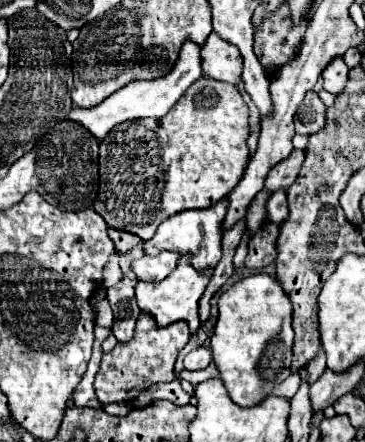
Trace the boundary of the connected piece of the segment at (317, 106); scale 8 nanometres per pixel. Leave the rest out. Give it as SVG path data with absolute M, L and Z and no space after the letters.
M308 92L296 112L296 118L294 118L296 134L310 136L314 132L320 132L324 128L324 110L326 110L326 106L318 98L318 94Z

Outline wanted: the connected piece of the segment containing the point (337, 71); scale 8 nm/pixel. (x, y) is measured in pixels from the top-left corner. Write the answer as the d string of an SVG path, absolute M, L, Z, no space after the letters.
M334 58L322 72L322 86L324 90L332 92L332 94L340 94L346 86L346 80L348 80L348 66L344 62L344 58Z

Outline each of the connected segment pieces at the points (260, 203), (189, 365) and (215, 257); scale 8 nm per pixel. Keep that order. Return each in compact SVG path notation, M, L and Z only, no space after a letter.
M266 189L261 190L253 199L246 215L246 228L253 236L262 227L262 221L266 218L266 202L271 196Z
M200 346L200 348L192 350L192 352L184 358L184 368L186 368L186 370L202 370L202 368L206 368L206 366L210 364L210 360L212 360L212 352L210 352L208 348Z
M228 198L208 206L208 210L184 210L168 220L164 220L160 224L160 228L156 230L156 234L152 236L152 240L148 240L144 244L144 252L146 254L160 254L164 250L170 252L190 252L192 254L192 264L198 270L204 268L214 268L222 256L222 222L224 222L224 214L228 208Z

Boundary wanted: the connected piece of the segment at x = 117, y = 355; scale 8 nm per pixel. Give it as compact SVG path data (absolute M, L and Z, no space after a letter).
M140 314L140 320L136 322L136 330L130 342L116 342L114 350L106 352L100 364L100 370L94 380L96 396L102 404L108 402L122 402L122 400L134 400L140 390L146 390L148 386L156 382L172 382L174 380L174 362L178 358L178 352L188 344L190 332L188 322L174 322L172 326L156 326L152 322L152 316Z

